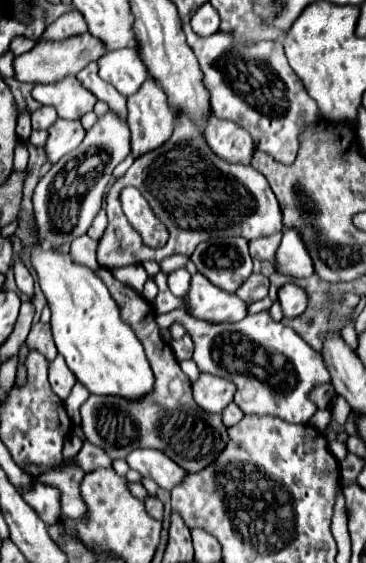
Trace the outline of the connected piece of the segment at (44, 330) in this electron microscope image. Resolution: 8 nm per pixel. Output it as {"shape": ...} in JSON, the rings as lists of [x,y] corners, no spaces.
{"shape":[[[42,322],[34,324],[26,342],[28,342],[28,348],[40,348],[40,352],[44,352],[48,360],[56,358],[56,346],[54,346],[50,326]]]}

